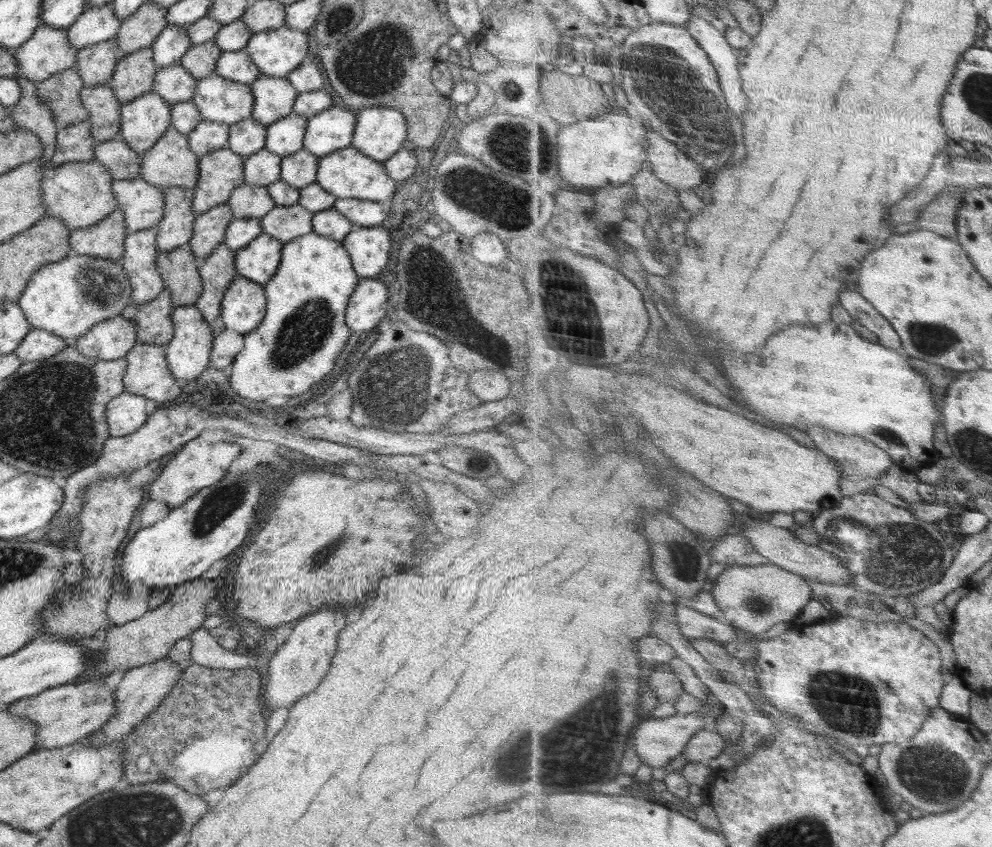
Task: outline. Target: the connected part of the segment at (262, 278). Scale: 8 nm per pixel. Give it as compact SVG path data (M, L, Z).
M259 234L235 252L237 274L264 286L274 276L281 259L282 243L268 234Z

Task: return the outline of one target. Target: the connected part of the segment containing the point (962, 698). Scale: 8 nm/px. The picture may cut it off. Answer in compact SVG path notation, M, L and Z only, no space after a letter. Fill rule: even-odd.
M955 674L944 689L941 706L959 718L969 719L972 712L972 696L974 691L959 675Z

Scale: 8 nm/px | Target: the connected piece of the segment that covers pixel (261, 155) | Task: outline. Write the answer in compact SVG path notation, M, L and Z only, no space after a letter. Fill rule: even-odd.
M265 148L243 159L244 182L264 186L281 180L281 158Z

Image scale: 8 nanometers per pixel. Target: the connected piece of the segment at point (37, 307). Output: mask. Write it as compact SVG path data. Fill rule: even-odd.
M71 253L58 262L45 264L32 274L17 304L24 312L32 329L36 328L56 334L63 338L67 345L73 346L76 340L84 336L92 326L109 320L114 315L122 314L124 307L128 306L128 299L132 295L132 284L128 282L128 276L124 274L121 264L121 261L100 260L100 258L92 258L92 256Z

